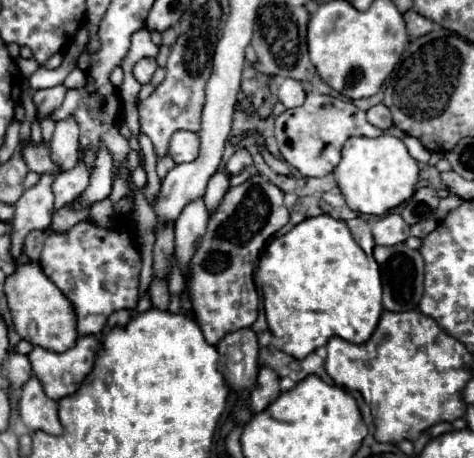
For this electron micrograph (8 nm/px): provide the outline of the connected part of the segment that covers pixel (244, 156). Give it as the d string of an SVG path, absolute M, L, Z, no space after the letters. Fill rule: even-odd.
M237 149L237 153L233 153L233 157L231 157L231 165L227 165L225 171L229 175L235 175L235 173L239 173L241 169L245 169L249 165L253 165L253 159L251 159L249 151L247 149Z

